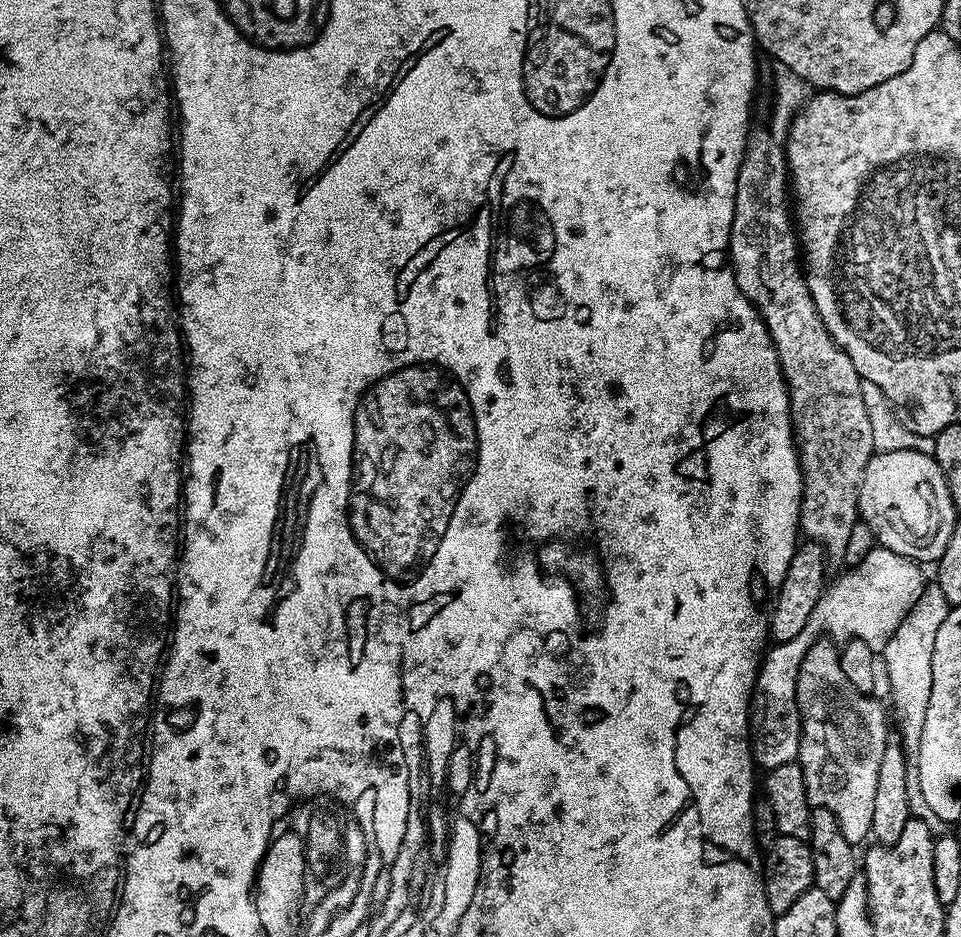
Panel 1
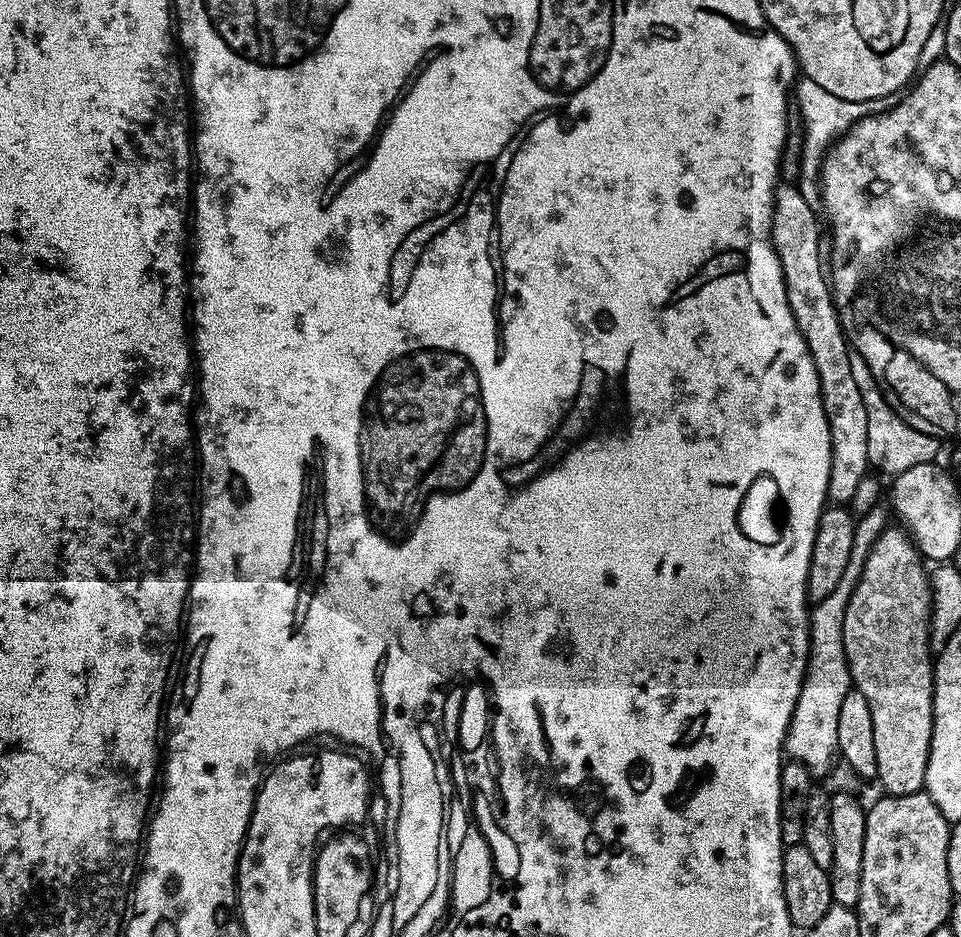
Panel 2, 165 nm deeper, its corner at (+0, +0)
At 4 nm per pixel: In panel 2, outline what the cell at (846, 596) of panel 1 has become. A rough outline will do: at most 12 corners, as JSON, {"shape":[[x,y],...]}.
{"shape":[[884,506],[856,520],[834,594],[810,612],[812,649],[784,751],[816,778],[837,763],[854,688],[842,642],[848,599]]}

